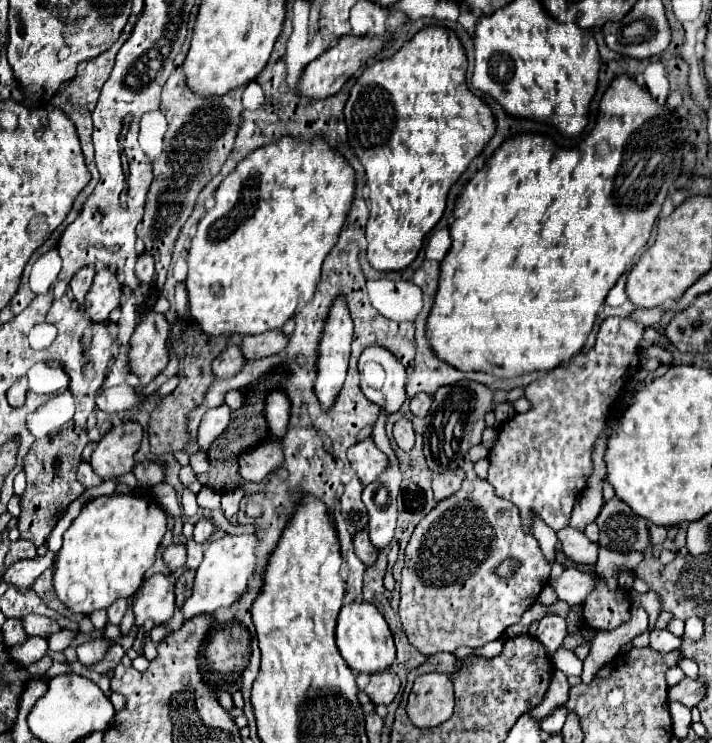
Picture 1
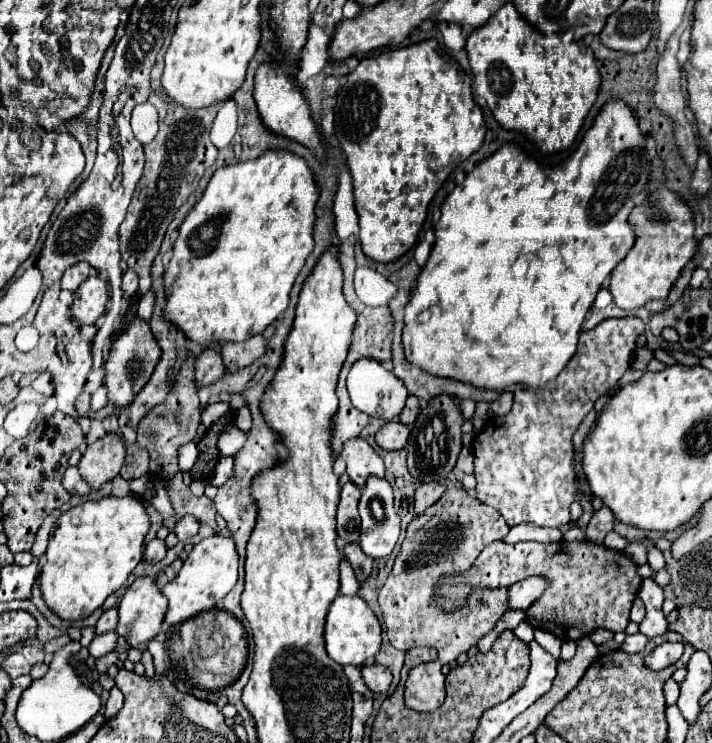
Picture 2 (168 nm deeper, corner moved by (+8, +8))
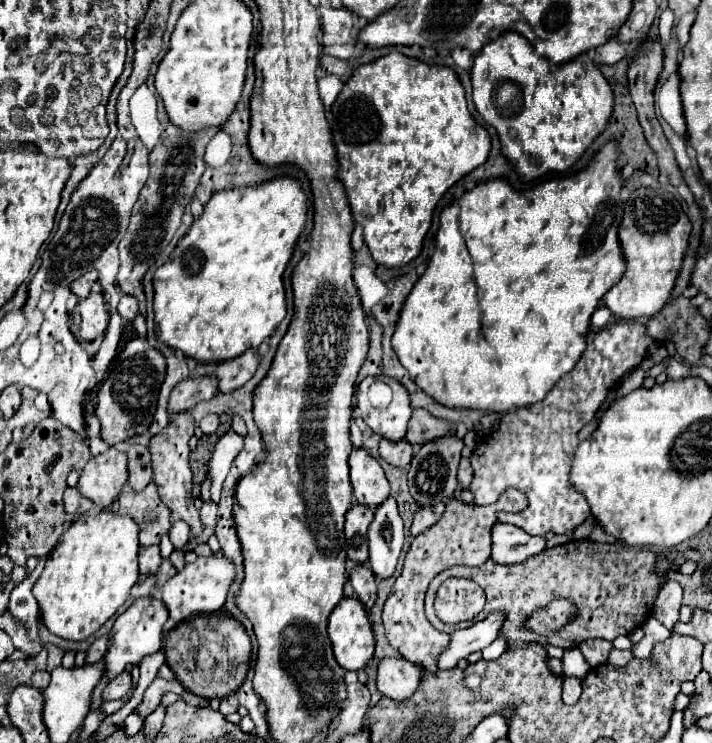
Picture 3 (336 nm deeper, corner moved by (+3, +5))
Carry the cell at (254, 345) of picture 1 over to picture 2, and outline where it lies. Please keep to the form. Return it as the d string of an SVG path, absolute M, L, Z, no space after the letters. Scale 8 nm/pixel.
M256 335L256 337L250 337L248 341L244 341L244 343L224 343L220 347L220 355L222 355L226 371L236 373L238 369L248 367L252 361L262 357L264 349L266 349L264 337Z

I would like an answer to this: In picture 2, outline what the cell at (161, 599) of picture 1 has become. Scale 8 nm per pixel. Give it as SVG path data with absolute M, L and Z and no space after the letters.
M150 577L136 579L118 603L118 627L116 633L124 637L130 647L144 647L160 633L160 625L166 615L166 599Z

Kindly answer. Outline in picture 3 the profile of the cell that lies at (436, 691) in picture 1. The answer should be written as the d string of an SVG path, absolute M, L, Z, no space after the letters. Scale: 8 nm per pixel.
M451 498L443 516L429 530L421 532L405 556L403 570L395 580L393 592L383 606L383 626L387 630L389 644L403 654L403 658L423 664L429 672L437 672L437 658L449 646L449 634L439 632L429 624L423 612L423 598L433 576L449 566L481 566L491 556L491 528L497 524L495 506L469 506L457 498Z

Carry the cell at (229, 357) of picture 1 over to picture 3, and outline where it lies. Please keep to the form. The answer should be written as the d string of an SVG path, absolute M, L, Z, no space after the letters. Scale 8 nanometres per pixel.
M197 376L181 380L169 398L169 414L187 412L203 400L211 400L219 392L217 376Z

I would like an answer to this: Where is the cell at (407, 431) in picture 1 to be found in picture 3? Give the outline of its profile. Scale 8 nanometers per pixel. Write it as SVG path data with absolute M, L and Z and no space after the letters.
M405 438L403 440L379 440L379 454L385 462L393 466L407 468L411 458L413 458L413 444L409 444Z

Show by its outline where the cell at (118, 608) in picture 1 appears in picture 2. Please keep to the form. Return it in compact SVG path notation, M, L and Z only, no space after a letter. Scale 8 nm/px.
M112 607L112 609L104 611L102 617L98 619L98 623L96 623L96 635L100 635L100 633L108 633L108 631L114 631L114 629L116 629L116 623L118 623L118 609Z

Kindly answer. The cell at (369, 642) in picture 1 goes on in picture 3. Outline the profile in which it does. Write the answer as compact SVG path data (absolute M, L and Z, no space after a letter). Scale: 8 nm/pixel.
M343 598L329 616L329 638L335 660L345 670L361 670L373 658L375 634L363 604Z

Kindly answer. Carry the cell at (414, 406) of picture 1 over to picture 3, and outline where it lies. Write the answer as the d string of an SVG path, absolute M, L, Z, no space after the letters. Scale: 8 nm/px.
M425 408L413 410L413 416L407 428L407 436L405 436L411 444L423 444L425 440L433 440L441 434L449 434L449 424L445 420L429 416Z

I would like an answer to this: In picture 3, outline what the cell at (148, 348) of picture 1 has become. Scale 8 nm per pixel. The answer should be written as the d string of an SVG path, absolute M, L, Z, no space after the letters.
M133 338L131 342L127 342L125 350L107 372L107 378L103 380L97 394L95 414L101 422L101 436L109 446L147 432L155 414L159 388L165 380L165 370L165 356L157 348L153 348L147 338Z

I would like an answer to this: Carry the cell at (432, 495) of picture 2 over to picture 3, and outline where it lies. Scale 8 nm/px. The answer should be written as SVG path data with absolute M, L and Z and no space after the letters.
M445 502L419 508L419 512L415 512L415 518L413 518L413 524L411 524L411 534L417 536L423 530L427 530L429 526L433 526L441 518L443 510L445 510Z

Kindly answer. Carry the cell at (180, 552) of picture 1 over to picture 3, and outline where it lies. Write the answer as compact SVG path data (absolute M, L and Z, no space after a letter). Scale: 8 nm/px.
M149 546L145 550L141 550L139 554L139 572L141 576L151 576L159 570L159 564L161 564L161 552L159 552L159 546Z

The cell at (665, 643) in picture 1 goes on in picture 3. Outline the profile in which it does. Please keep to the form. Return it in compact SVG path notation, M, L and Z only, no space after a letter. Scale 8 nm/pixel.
M615 648L615 650L609 654L609 662L615 664L617 668L625 666L629 660L633 660L633 652L631 652L631 650L617 650L617 648Z

